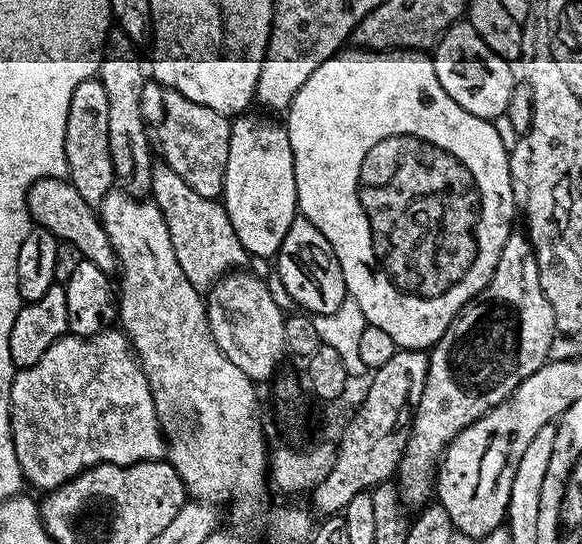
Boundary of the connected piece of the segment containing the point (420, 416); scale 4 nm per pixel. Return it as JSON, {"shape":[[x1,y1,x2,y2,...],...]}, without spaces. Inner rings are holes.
{"shape":[[514,231,510,233,507,243,503,243,503,255,499,255,499,263,495,263,495,271,487,287,483,287,479,295,472,297,461,308,461,313,450,323,447,331,428,350,427,383,423,387,417,408,413,411,413,426,409,429,407,447,395,474,397,490,401,492,401,502,406,507,424,507,430,504,435,493,437,466,445,448,471,423,503,403,503,399,512,395,515,387,523,383,523,379,535,375,539,367,547,364,549,348,556,336,555,315,539,283,539,263,535,259,533,244,524,232]]}

